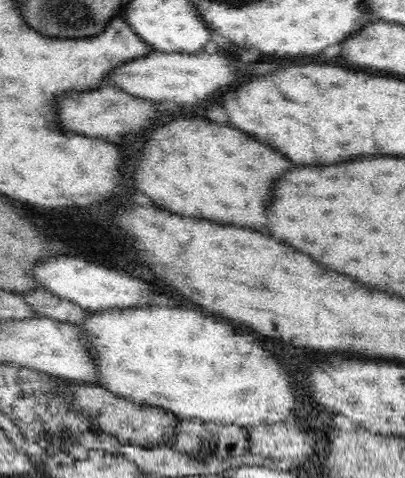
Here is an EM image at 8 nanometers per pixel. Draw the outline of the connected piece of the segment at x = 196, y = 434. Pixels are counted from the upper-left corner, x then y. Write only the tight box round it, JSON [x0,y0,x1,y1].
[166,418,246,461]

